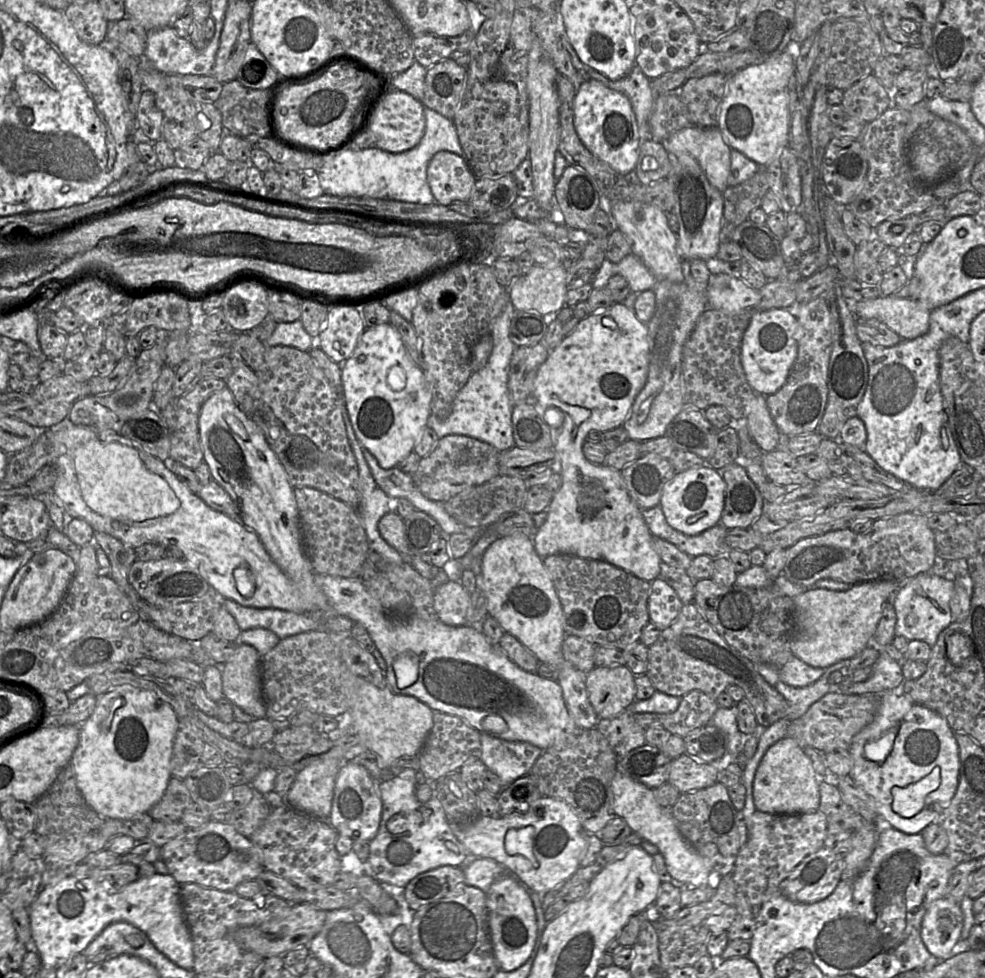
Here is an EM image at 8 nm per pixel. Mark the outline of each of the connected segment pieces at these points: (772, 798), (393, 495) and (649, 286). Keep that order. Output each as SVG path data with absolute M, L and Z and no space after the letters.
M789 736L771 745L756 770L753 800L758 811L769 814L800 814L817 811L820 804L819 778L810 758Z
M362 447L362 451L374 480L392 501L398 498L409 500L415 509L428 514L439 524L444 536L463 533L466 526L458 523L446 512L444 502L426 498L415 485L412 475L405 475L399 467L385 470L368 449Z
M633 253L628 254L618 263L612 263L606 259L598 272L599 276L607 280L614 274L619 274L627 280L631 292L621 303L632 311L634 311L637 295L643 291L652 290L658 281L640 258Z

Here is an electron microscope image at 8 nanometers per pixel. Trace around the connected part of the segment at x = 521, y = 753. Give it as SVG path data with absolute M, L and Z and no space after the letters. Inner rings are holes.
M480 734L480 744L479 759L487 770L498 776L502 788L528 775L543 752L526 742L510 742L486 734Z

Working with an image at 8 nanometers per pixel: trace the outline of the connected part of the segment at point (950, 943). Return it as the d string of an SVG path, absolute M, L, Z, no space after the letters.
M943 897L929 904L924 914L921 925L921 938L930 954L944 961L952 957L953 947L961 939L963 926L963 913L959 902Z

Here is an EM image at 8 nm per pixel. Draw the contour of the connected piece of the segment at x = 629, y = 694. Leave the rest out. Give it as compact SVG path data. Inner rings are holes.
M626 665L594 667L585 675L589 702L599 719L610 719L635 700L634 674Z

